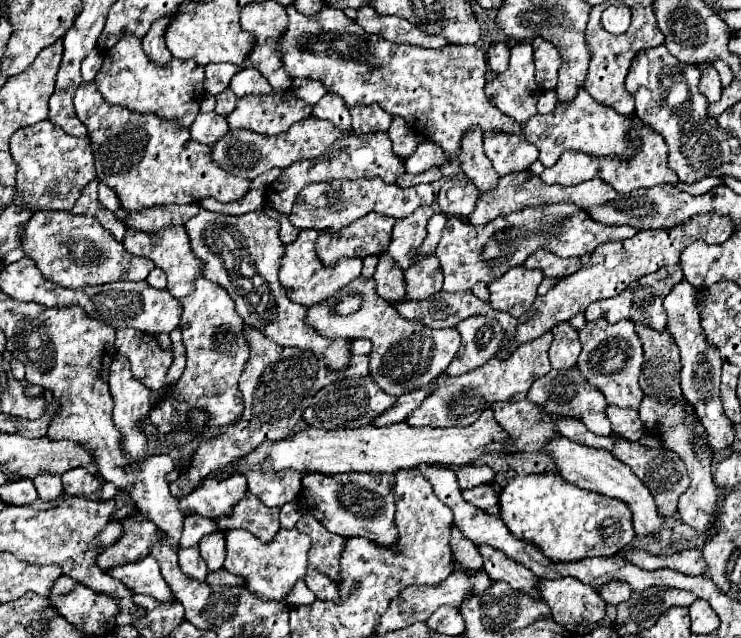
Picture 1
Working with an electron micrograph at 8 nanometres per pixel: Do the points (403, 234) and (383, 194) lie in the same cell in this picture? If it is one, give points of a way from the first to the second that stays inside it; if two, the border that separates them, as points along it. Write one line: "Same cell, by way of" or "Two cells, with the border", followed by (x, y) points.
Two cells, with the border (397, 220), (407, 217), (408, 215), (411, 215), (418, 207), (431, 206)

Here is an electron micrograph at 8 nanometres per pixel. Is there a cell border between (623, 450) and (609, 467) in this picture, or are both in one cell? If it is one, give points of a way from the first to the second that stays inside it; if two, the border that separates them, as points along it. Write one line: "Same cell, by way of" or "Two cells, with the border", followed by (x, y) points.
Two cells, with the border (611, 452), (618, 461), (622, 461), (623, 464), (632, 469), (634, 475), (646, 485), (654, 496), (658, 511), (665, 518)

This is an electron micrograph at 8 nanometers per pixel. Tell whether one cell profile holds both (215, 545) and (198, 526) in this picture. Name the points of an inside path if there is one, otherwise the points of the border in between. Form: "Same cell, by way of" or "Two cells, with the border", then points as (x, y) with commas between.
Two cells, with the border (198, 546), (200, 544), (200, 541), (202, 540), (202, 537), (205, 537), (207, 534), (217, 532), (224, 533)

